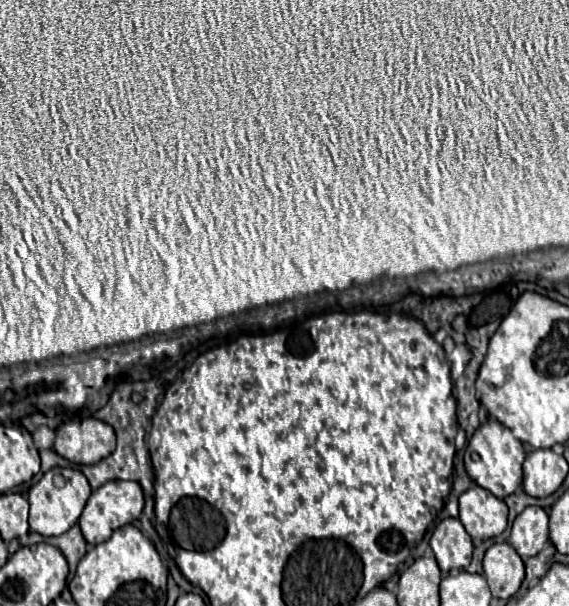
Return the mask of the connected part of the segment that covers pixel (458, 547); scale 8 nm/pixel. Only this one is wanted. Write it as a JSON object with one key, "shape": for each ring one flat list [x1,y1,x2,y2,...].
{"shape":[[459,518,441,520,431,534,429,546,435,554,441,572,449,572,453,568,465,570,471,562,473,542]]}

